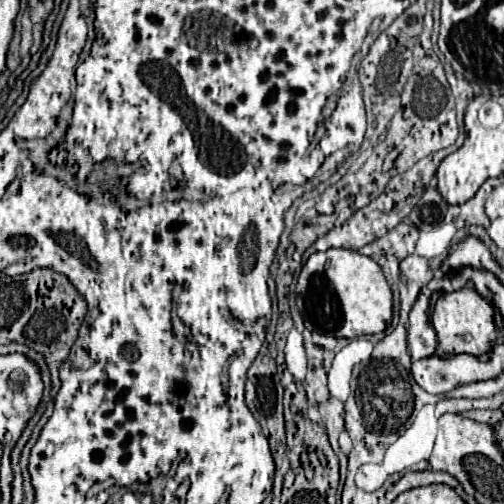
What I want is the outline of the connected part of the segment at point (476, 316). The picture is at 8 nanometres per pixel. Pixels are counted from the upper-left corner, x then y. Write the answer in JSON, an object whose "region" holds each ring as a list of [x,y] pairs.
{"region":[[[462,287],[452,293],[442,293],[434,305],[430,319],[438,335],[438,347],[448,355],[470,353],[480,357],[488,353],[494,345],[494,339],[496,339],[494,309],[474,287]]]}

